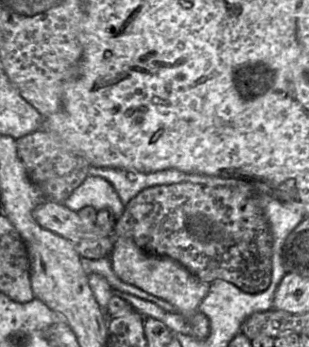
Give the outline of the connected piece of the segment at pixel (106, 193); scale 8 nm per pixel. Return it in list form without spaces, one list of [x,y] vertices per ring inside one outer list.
[[[92,175],[87,176],[64,205],[76,212],[85,206],[92,206],[96,211],[107,208],[114,213],[116,220],[122,216],[125,208],[113,185],[102,177]]]

